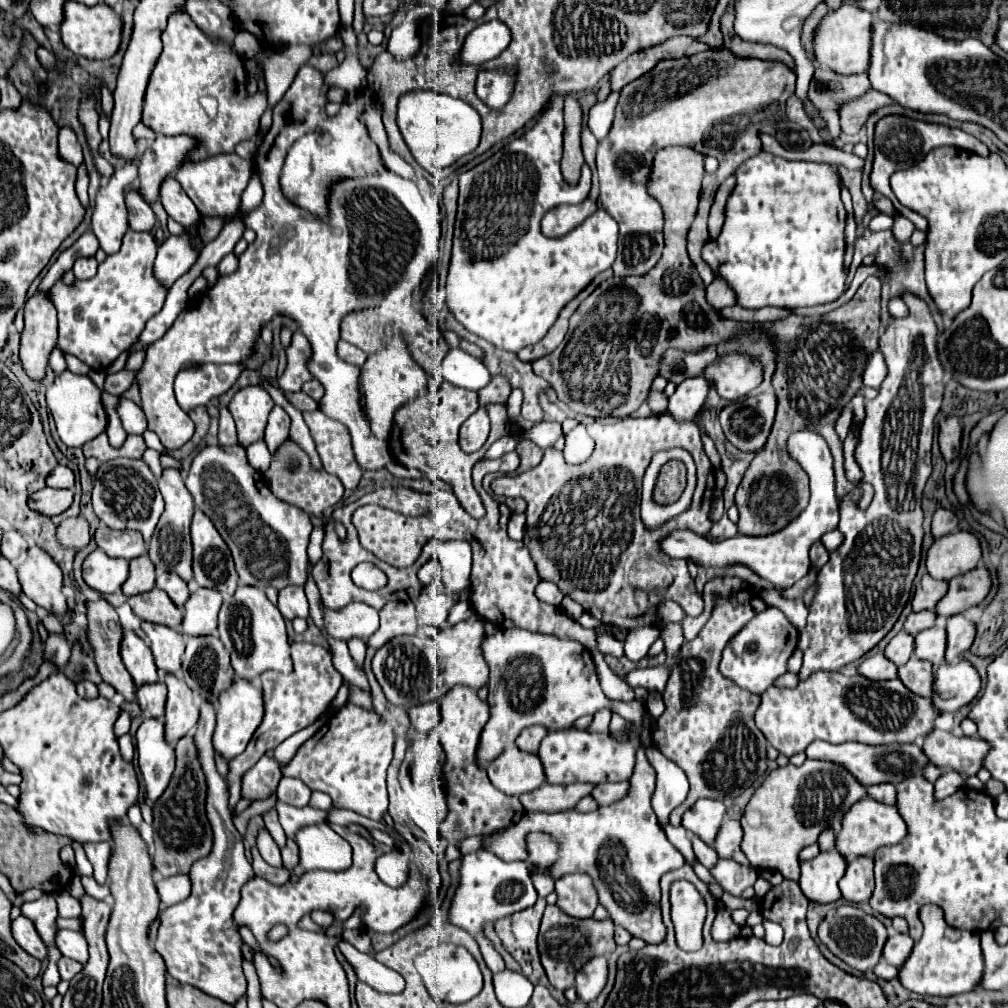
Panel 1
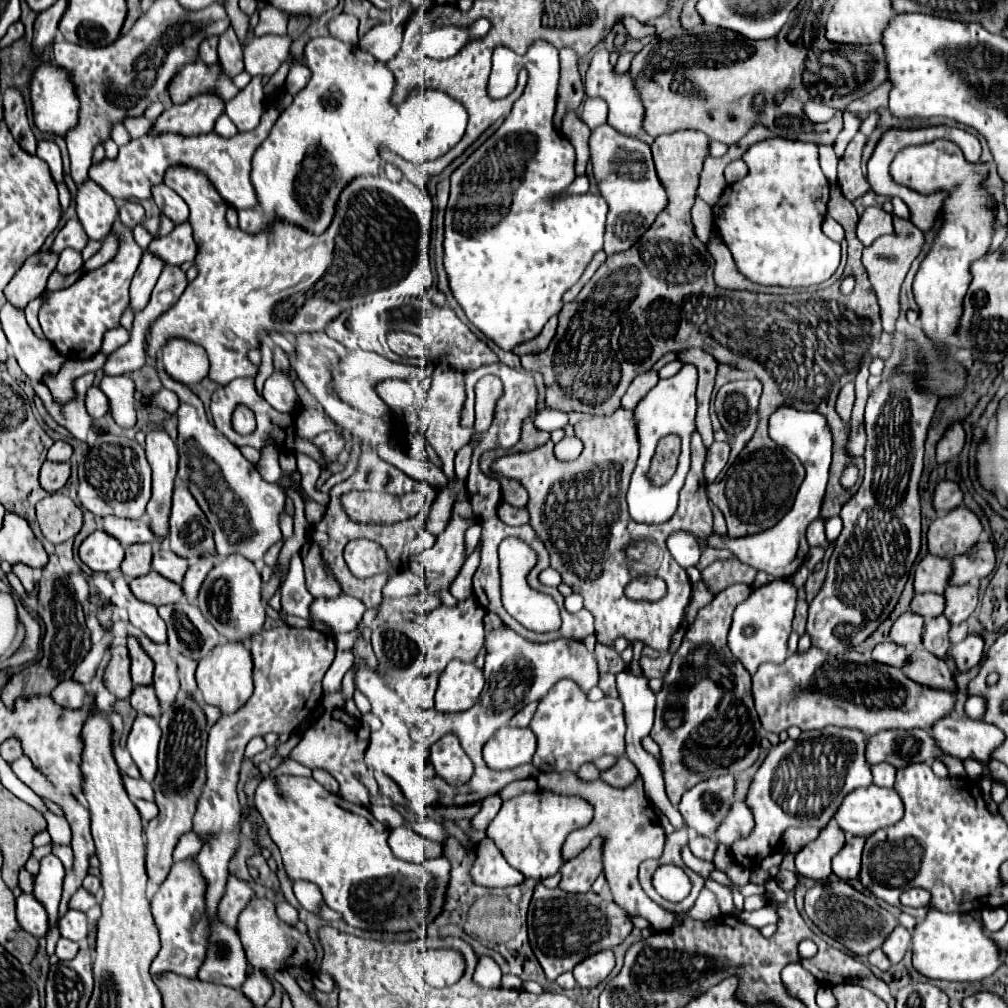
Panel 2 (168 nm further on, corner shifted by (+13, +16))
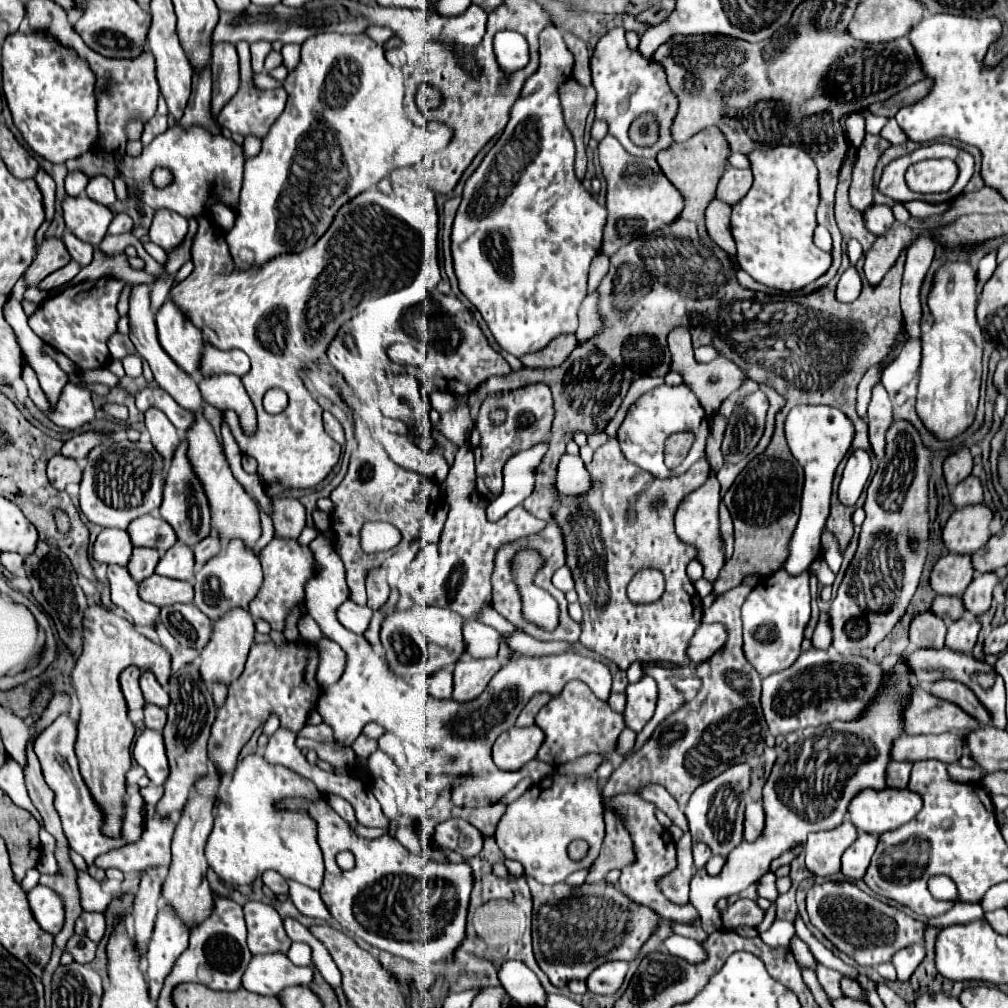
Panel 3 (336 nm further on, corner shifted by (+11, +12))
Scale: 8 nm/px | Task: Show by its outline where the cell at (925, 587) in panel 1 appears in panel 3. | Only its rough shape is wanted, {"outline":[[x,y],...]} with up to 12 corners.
{"outline":[[941,556],[929,576],[937,594],[961,596],[971,556]]}

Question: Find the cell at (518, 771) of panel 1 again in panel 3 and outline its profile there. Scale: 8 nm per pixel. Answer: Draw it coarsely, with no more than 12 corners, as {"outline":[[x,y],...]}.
{"outline":[[513,726],[493,744],[501,770],[519,770],[537,756],[543,732]]}

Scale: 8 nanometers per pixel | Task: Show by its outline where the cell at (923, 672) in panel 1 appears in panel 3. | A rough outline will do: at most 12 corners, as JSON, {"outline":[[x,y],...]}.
{"outline":[[937,680],[929,692],[951,700],[981,726],[993,726],[981,702],[955,680]]}

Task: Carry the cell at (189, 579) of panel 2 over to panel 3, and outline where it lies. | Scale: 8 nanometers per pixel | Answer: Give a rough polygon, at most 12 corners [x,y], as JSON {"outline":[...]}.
{"outline":[[215,532],[209,540],[201,540],[195,552],[195,570],[203,568],[207,560],[221,552],[223,542]]}

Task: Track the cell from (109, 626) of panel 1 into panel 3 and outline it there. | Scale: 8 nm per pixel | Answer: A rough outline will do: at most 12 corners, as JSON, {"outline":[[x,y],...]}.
{"outline":[[139,668],[121,672],[121,690],[129,710],[143,708]]}

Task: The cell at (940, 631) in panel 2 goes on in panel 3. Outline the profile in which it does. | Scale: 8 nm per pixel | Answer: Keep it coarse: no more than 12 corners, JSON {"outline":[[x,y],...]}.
{"outline":[[963,614],[949,624],[945,646],[967,654],[981,626]]}

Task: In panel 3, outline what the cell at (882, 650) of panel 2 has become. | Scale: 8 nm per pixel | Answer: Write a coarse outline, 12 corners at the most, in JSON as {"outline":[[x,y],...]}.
{"outline":[[915,650],[901,660],[929,690],[939,678],[963,682],[1005,728],[1003,680],[973,656]]}

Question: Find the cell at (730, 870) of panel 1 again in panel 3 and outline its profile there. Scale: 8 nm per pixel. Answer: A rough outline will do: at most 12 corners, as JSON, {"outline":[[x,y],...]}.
{"outline":[[697,842],[693,846],[693,860],[703,868],[711,858],[711,848]]}

